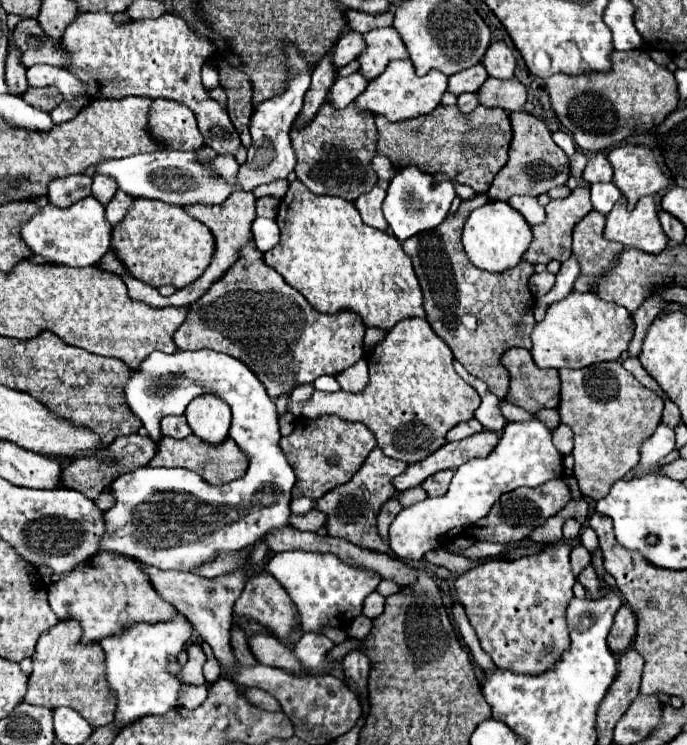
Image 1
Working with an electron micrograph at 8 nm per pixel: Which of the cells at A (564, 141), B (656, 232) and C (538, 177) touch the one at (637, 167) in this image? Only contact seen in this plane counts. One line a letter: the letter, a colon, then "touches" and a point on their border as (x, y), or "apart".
A: apart
B: touches (636, 203)
C: apart

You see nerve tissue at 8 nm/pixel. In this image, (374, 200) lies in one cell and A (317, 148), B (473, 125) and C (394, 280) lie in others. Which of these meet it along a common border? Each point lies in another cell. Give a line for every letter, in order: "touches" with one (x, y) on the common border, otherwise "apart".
A: touches (365, 193)
B: apart
C: touches (366, 223)

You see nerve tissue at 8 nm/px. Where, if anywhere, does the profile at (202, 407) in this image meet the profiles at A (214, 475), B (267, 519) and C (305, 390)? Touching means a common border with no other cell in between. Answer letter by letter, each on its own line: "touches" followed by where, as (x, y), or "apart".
A: touches (209, 443)
B: touches (221, 399)
C: apart

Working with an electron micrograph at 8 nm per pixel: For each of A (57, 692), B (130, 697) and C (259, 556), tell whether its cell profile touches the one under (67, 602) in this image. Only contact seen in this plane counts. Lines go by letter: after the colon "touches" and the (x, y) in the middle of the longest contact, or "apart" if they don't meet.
A: touches (80, 630)
B: touches (136, 623)
C: touches (157, 591)

